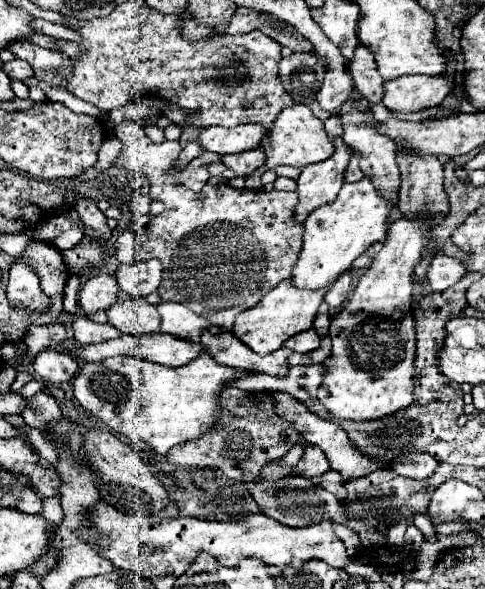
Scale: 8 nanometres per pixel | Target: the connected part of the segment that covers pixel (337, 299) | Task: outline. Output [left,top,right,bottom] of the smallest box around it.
[325,274,353,308]

